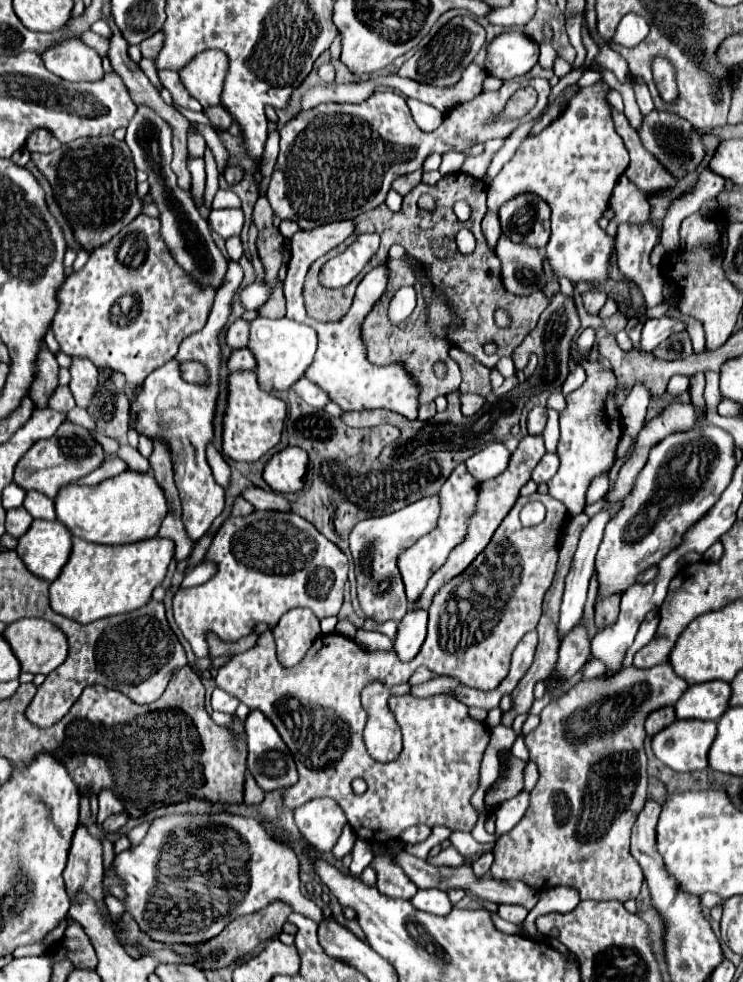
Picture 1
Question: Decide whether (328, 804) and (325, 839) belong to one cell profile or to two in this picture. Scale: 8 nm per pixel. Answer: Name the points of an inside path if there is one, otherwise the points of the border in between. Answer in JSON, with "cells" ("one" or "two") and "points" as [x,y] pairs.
{"cells":"one","points":[[324,819]]}

